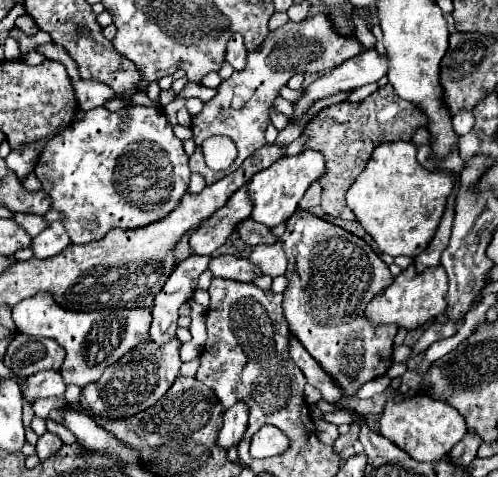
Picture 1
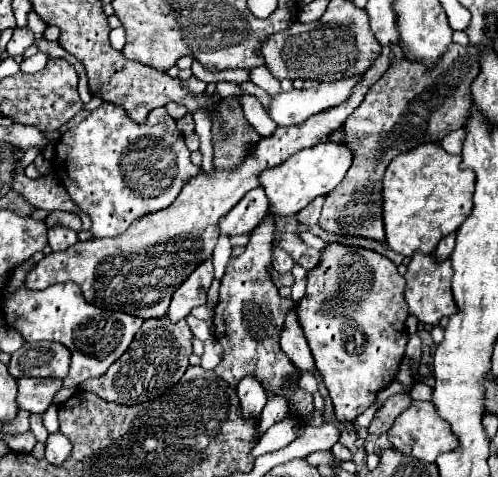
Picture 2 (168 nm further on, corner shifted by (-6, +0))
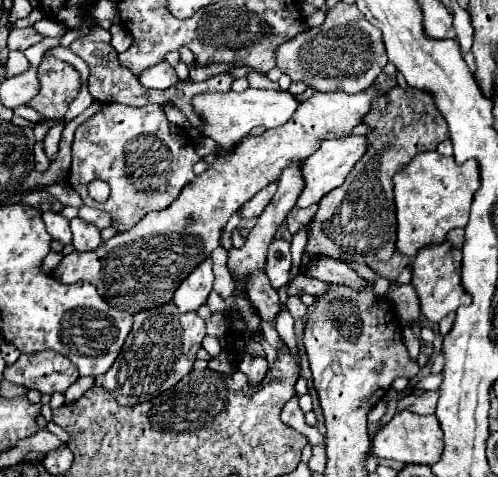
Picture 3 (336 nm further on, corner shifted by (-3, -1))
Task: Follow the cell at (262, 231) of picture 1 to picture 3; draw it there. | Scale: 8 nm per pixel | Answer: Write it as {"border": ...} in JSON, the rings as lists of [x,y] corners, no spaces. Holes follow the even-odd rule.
{"border":[[[316,259],[310,263],[310,275],[332,283],[332,285],[346,285],[352,287],[354,291],[362,291],[368,283],[362,279],[356,271],[352,271],[346,263],[340,263],[336,259]]]}

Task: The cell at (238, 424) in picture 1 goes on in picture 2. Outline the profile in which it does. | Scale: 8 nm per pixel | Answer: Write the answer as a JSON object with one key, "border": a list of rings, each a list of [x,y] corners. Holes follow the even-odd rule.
{"border":[[[245,376],[243,382],[239,382],[237,396],[241,400],[241,414],[247,420],[257,418],[261,414],[265,402],[267,402],[263,386],[253,376]]]}

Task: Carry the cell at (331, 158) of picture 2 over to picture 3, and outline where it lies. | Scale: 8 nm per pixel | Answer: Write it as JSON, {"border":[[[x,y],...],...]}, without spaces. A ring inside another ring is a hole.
{"border":[[[348,135],[348,137],[324,141],[320,145],[320,149],[314,155],[310,155],[302,165],[302,175],[304,175],[306,187],[300,193],[296,207],[308,207],[312,203],[318,203],[326,193],[340,187],[340,183],[344,183],[344,179],[348,177],[348,173],[352,171],[356,161],[360,161],[364,151],[368,151],[368,139],[364,135]]]}

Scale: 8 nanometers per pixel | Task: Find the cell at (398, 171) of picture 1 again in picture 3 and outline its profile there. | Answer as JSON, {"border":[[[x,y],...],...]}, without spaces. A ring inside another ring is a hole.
{"border":[[[438,151],[416,155],[394,177],[396,217],[398,217],[398,243],[396,249],[408,257],[414,257],[422,247],[430,243],[444,243],[450,229],[466,227],[474,193],[480,187],[480,169],[476,161],[462,165],[452,157],[444,157]]]}

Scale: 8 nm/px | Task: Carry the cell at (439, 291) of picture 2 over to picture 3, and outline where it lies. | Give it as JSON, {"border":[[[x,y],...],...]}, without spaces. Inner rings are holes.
{"border":[[[448,241],[442,245],[424,247],[412,261],[412,285],[418,291],[420,311],[430,323],[438,323],[450,311],[456,311],[460,305],[468,305],[472,301],[472,297],[464,291],[460,283],[460,267],[462,267],[462,251],[452,249]]]}

